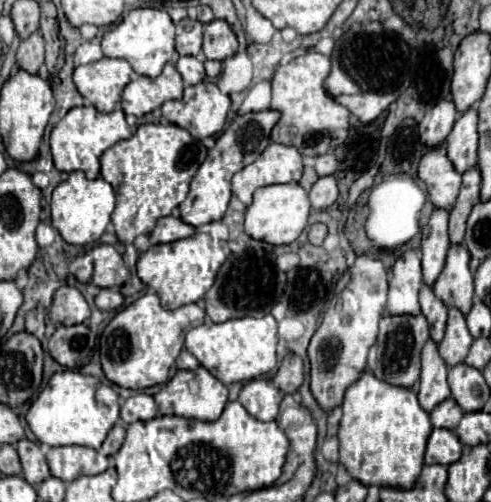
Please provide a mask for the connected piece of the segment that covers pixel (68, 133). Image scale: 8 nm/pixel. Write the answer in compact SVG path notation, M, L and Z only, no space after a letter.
M80 106L72 108L52 130L50 134L50 146L52 146L52 156L54 156L54 166L60 172L76 172L82 170L86 178L94 180L100 176L98 170L98 160L104 150L114 146L120 140L126 140L132 136L132 130L128 122L124 120L124 112L120 108L102 114L94 106Z

